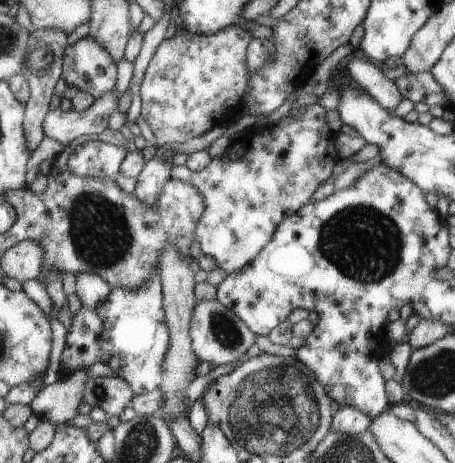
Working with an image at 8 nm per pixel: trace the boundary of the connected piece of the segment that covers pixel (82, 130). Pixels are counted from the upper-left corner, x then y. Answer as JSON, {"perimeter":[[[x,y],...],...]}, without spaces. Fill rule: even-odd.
{"perimeter":[[[112,89],[96,98],[84,111],[66,111],[58,107],[48,112],[43,125],[45,136],[65,146],[83,135],[95,138],[107,128],[108,118],[116,110],[118,99],[116,90]]]}

